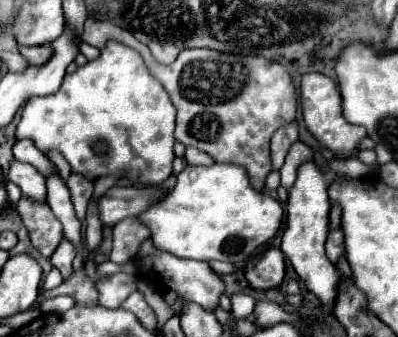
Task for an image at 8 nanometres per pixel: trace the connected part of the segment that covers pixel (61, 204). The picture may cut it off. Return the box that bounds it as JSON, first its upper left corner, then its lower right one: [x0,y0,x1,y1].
[47,172,85,272]

